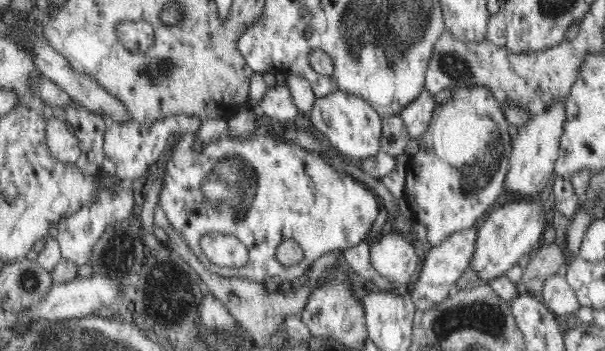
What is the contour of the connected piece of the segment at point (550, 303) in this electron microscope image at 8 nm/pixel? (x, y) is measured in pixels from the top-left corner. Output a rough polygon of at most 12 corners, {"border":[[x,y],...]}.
{"border":[[562,271],[545,280],[540,298],[557,318],[576,316],[580,302]]}

